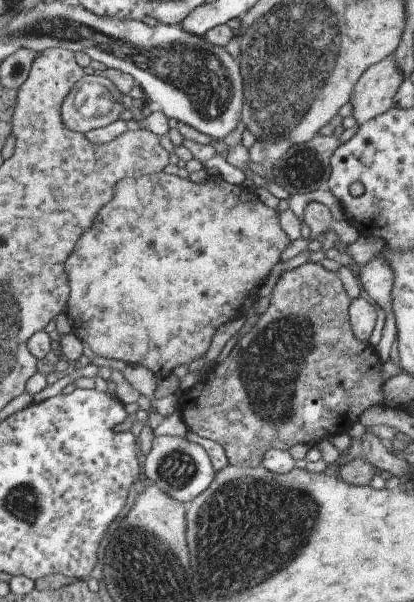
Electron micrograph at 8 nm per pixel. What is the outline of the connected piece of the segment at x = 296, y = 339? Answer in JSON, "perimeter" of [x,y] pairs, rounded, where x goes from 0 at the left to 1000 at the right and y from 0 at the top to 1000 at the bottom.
{"perimeter":[[[742,434],[739,437],[684,452],[662,475],[652,490],[652,505],[643,517],[623,528],[618,540],[589,555],[560,578],[546,596],[519,613],[500,615],[461,645],[447,648],[428,663],[428,678],[435,681],[440,699],[452,714],[464,714],[493,729],[512,729],[536,741],[539,751],[548,759],[551,772],[594,774],[618,777],[630,772],[643,749],[657,744],[693,749],[713,738],[768,738],[775,729],[802,724],[804,721],[833,716],[850,704],[862,701],[874,684],[896,674],[930,674],[928,658],[923,658],[923,641],[928,630],[920,616],[920,603],[913,598],[911,585],[889,568],[870,568],[841,535],[841,512],[845,507],[843,493],[836,490],[826,468],[816,465],[809,452],[792,452],[763,435]]]}

